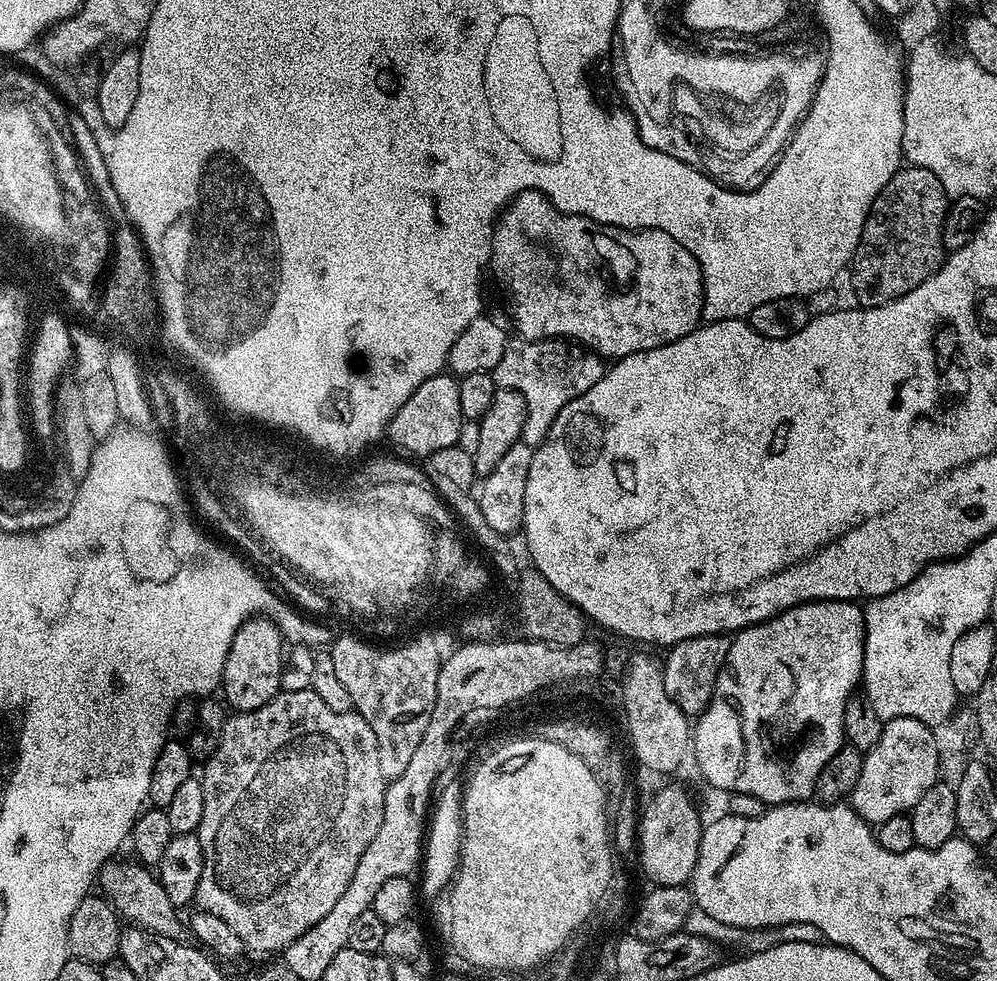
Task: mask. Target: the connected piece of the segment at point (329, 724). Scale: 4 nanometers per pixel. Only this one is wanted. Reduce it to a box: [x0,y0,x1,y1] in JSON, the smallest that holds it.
[195,686,386,953]

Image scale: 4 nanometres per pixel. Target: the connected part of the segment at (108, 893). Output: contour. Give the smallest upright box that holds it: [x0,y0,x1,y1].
[98,862,180,940]

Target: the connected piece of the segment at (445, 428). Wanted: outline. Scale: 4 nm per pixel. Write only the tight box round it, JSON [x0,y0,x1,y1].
[386,374,464,458]

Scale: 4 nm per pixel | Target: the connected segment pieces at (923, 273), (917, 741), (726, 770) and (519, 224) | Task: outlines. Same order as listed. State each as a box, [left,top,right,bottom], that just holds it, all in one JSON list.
[[850,166,949,307],[850,718,940,824],[690,600,864,806],[491,192,704,358]]

